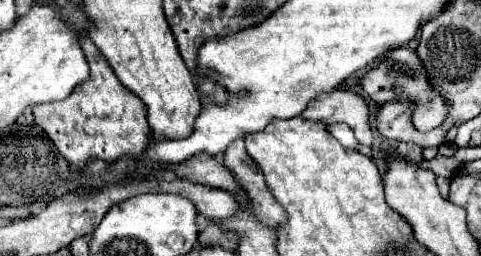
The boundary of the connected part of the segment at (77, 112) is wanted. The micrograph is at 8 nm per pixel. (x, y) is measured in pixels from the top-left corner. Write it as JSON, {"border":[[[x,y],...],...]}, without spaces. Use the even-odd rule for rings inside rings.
{"border":[[[82,35],[80,45],[90,65],[88,81],[80,83],[62,101],[34,105],[32,115],[36,125],[46,131],[50,141],[74,169],[84,169],[86,161],[92,157],[108,163],[114,163],[122,155],[140,157],[150,143],[150,127],[146,121],[144,101],[118,81],[106,57],[98,51],[90,37]]]}

